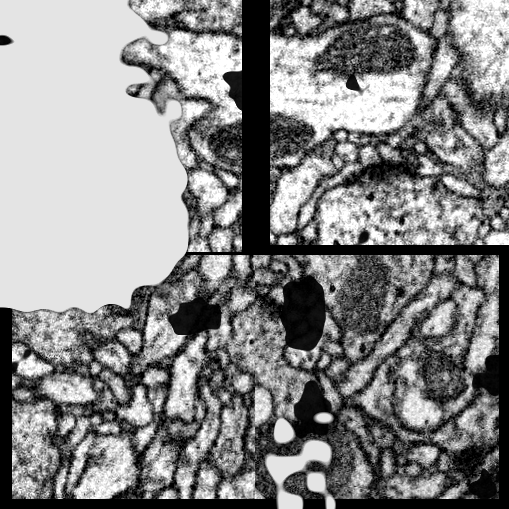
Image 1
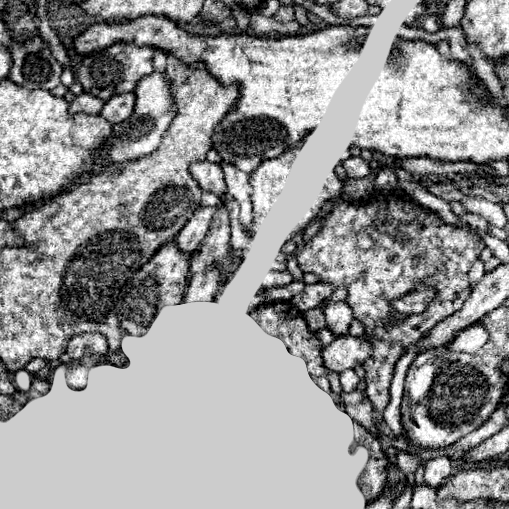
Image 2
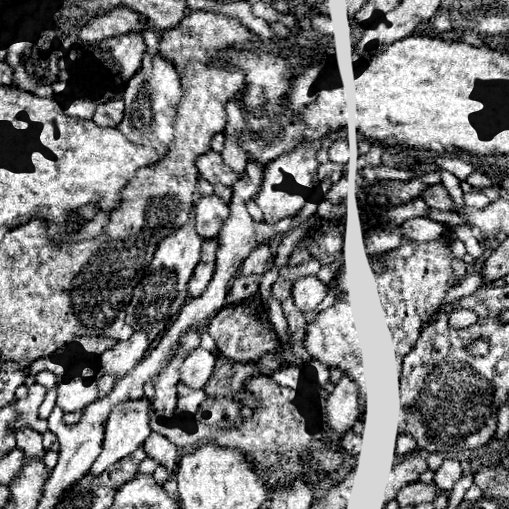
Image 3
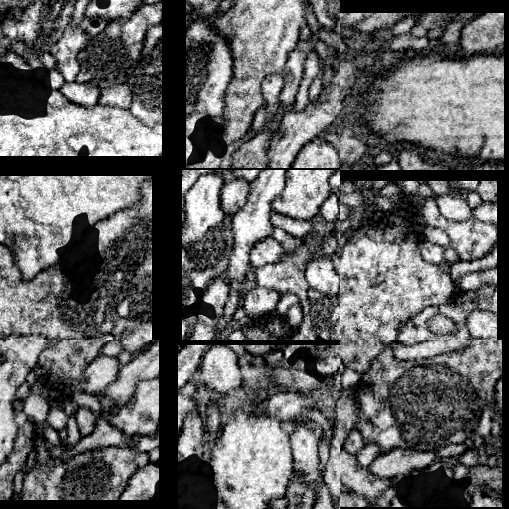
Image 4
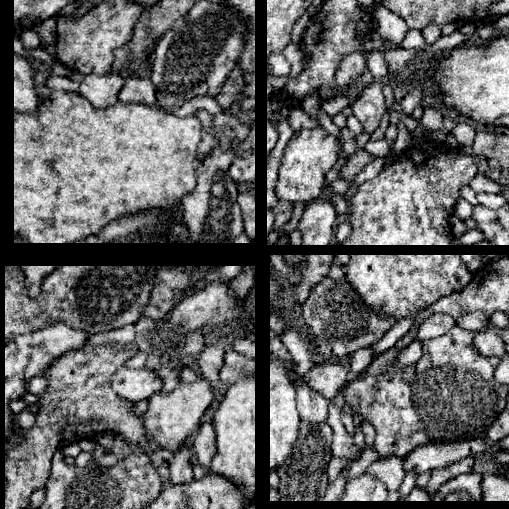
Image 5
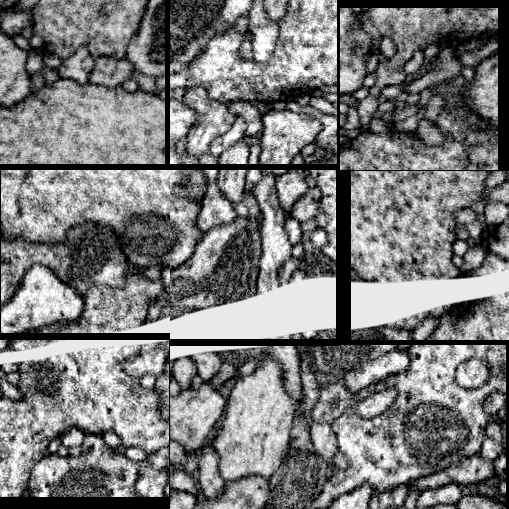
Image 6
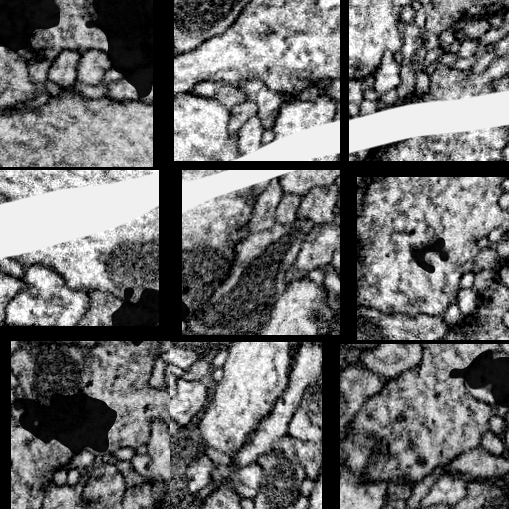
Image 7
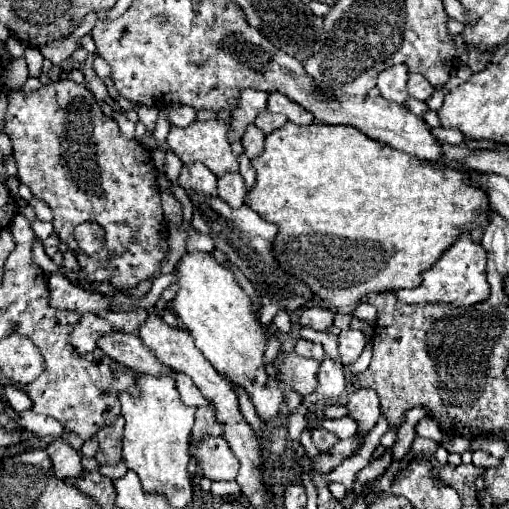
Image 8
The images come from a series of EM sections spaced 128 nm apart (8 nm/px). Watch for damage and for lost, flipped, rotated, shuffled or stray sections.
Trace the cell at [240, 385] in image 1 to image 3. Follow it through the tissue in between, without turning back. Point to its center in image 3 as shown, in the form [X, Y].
[197, 370]

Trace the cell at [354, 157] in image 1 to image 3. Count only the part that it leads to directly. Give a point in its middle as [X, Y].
[341, 152]

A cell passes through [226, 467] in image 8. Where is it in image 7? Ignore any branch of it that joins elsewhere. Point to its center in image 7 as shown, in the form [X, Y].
[247, 482]

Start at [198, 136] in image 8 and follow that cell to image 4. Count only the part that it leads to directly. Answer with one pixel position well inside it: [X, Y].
[307, 181]

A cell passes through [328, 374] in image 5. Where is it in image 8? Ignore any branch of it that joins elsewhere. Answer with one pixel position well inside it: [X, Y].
[124, 347]

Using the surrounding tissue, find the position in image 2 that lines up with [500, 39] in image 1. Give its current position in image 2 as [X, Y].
[494, 53]

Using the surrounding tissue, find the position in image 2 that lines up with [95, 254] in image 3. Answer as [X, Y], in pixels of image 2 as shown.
[86, 245]

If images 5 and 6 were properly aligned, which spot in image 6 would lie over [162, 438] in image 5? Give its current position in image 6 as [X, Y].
[161, 433]

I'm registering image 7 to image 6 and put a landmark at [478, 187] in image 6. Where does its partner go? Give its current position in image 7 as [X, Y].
[488, 211]

